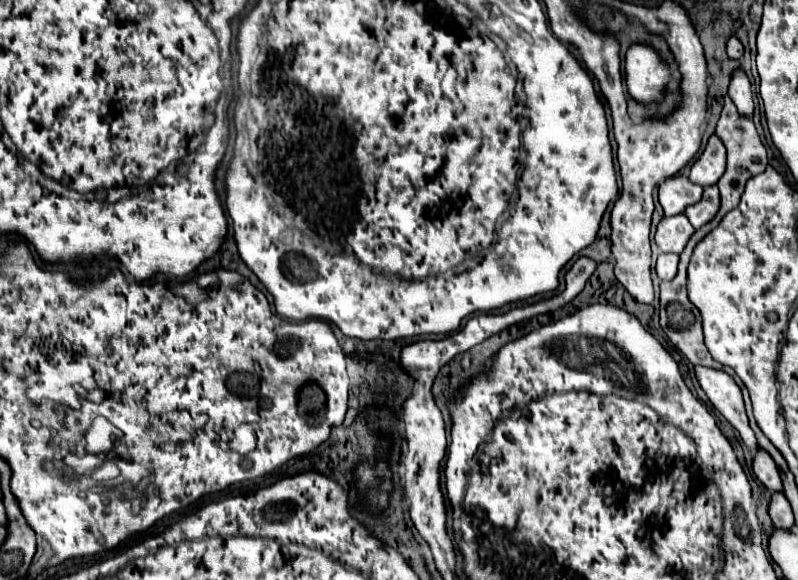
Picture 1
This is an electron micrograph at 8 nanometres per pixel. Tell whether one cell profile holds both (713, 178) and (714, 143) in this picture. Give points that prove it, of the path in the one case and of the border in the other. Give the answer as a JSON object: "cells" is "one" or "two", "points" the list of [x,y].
{"cells":"one","points":[[706,163]]}

